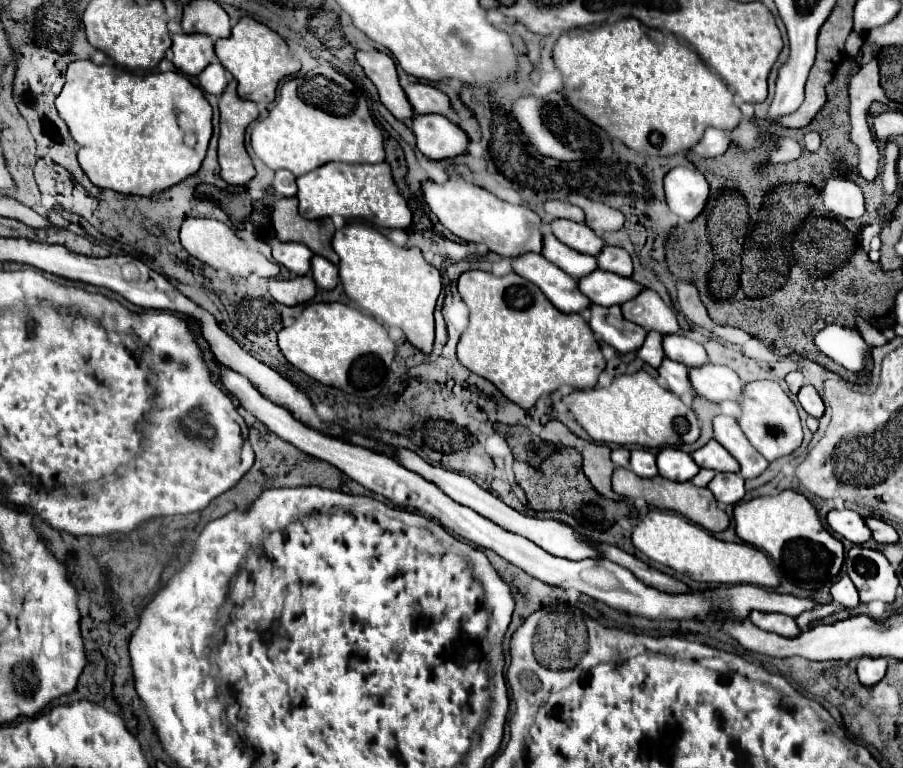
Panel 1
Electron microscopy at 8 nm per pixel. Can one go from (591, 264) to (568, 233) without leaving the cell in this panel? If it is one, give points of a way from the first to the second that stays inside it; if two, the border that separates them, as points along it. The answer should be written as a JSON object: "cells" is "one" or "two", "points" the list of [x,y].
{"cells":"two","points":[[549,231],[557,237],[557,240],[566,244],[569,248],[574,248],[577,252],[597,257]]}

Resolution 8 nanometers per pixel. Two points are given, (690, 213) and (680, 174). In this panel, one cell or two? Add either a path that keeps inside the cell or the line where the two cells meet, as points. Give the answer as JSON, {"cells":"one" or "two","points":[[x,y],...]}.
{"cells":"one","points":[[681,194]]}

